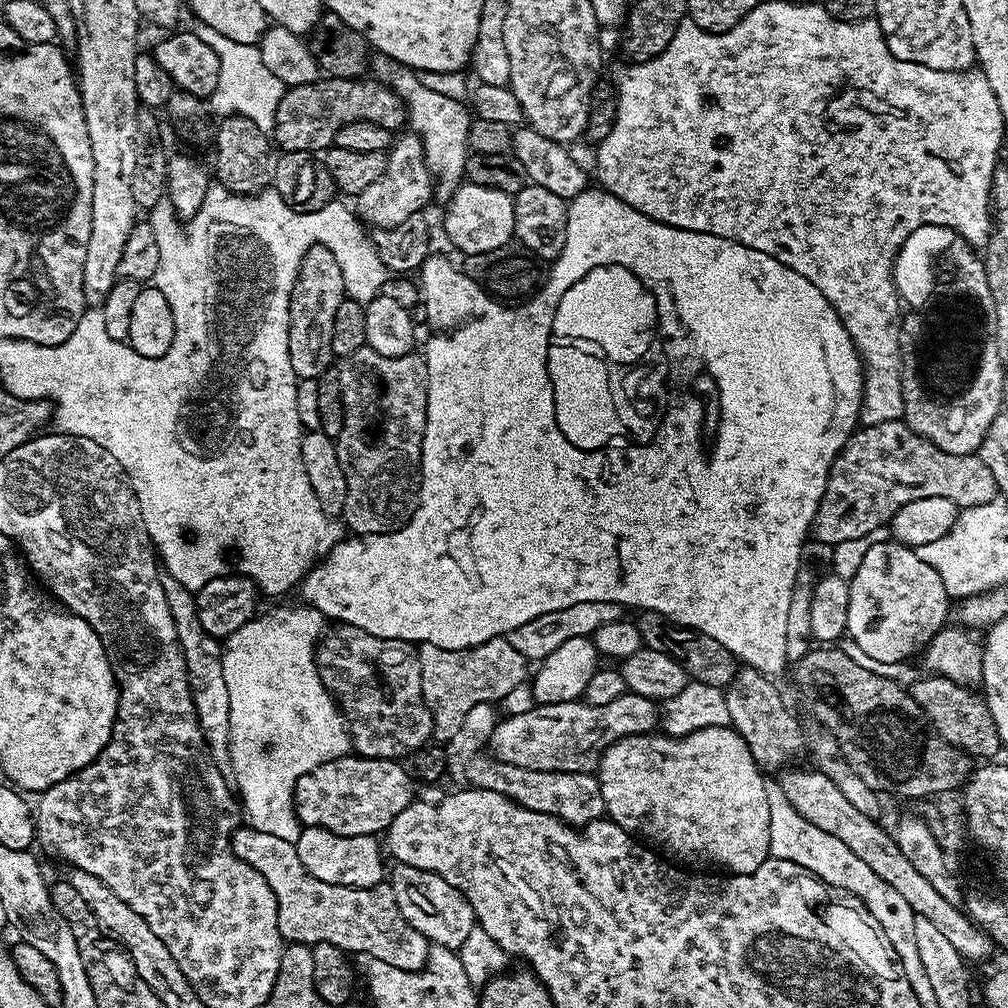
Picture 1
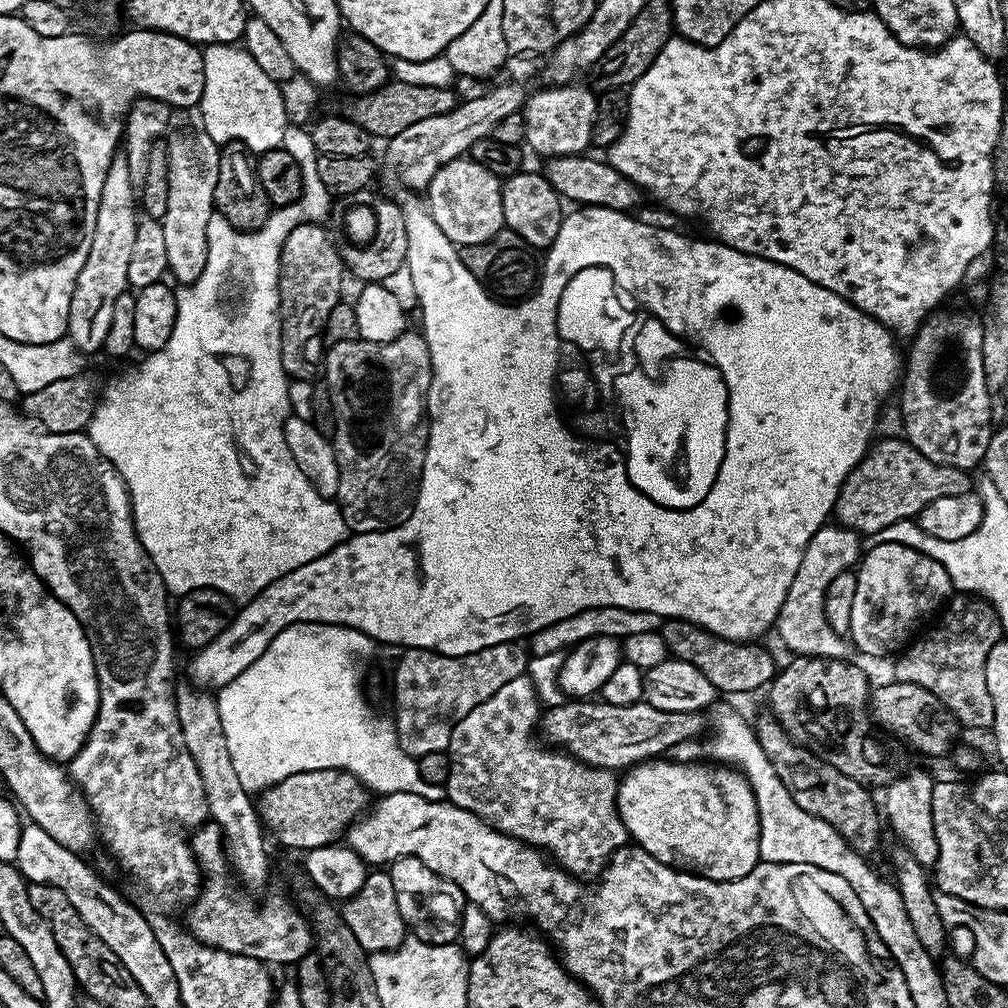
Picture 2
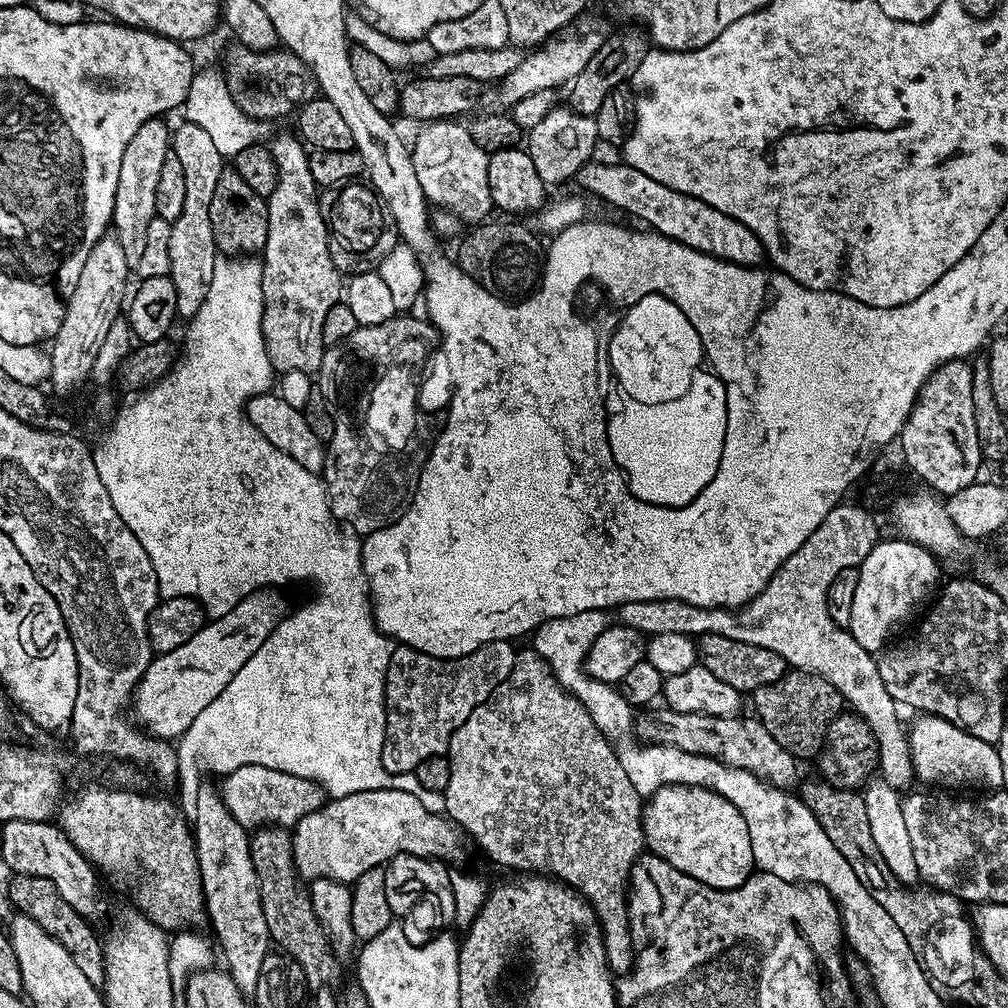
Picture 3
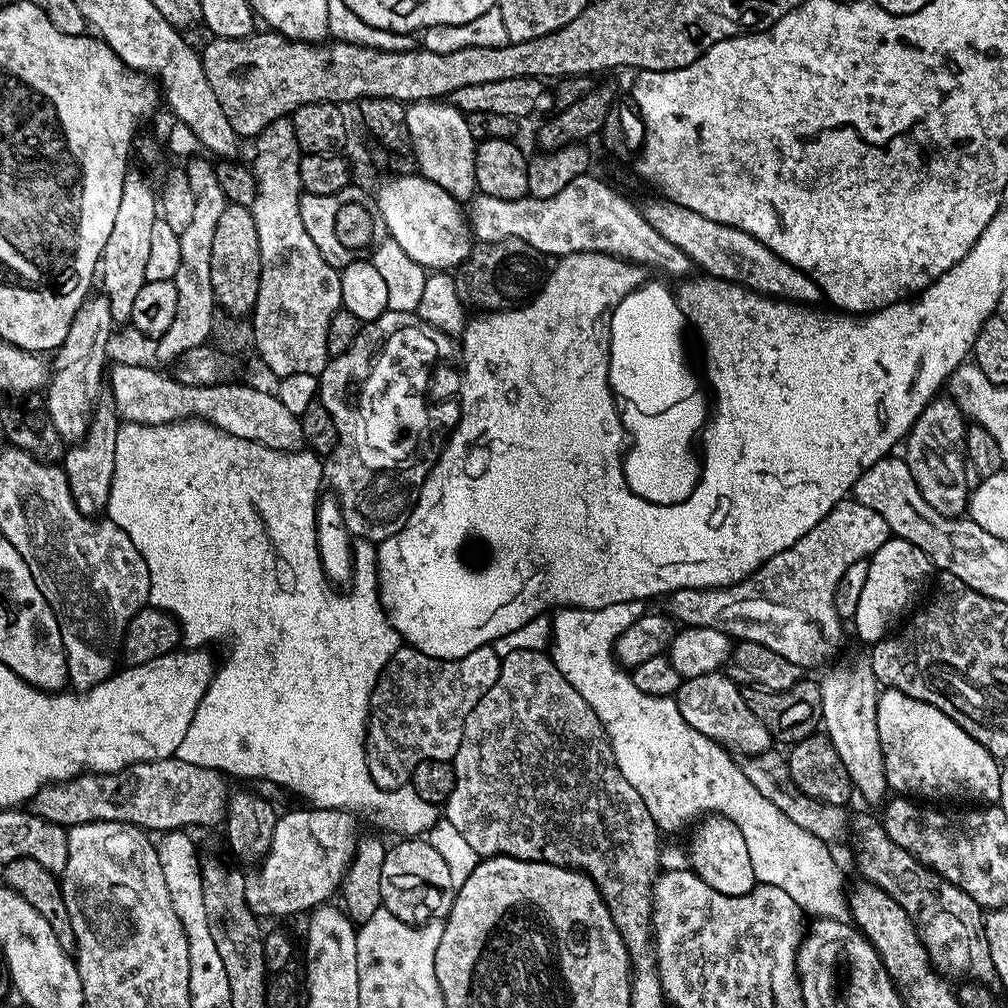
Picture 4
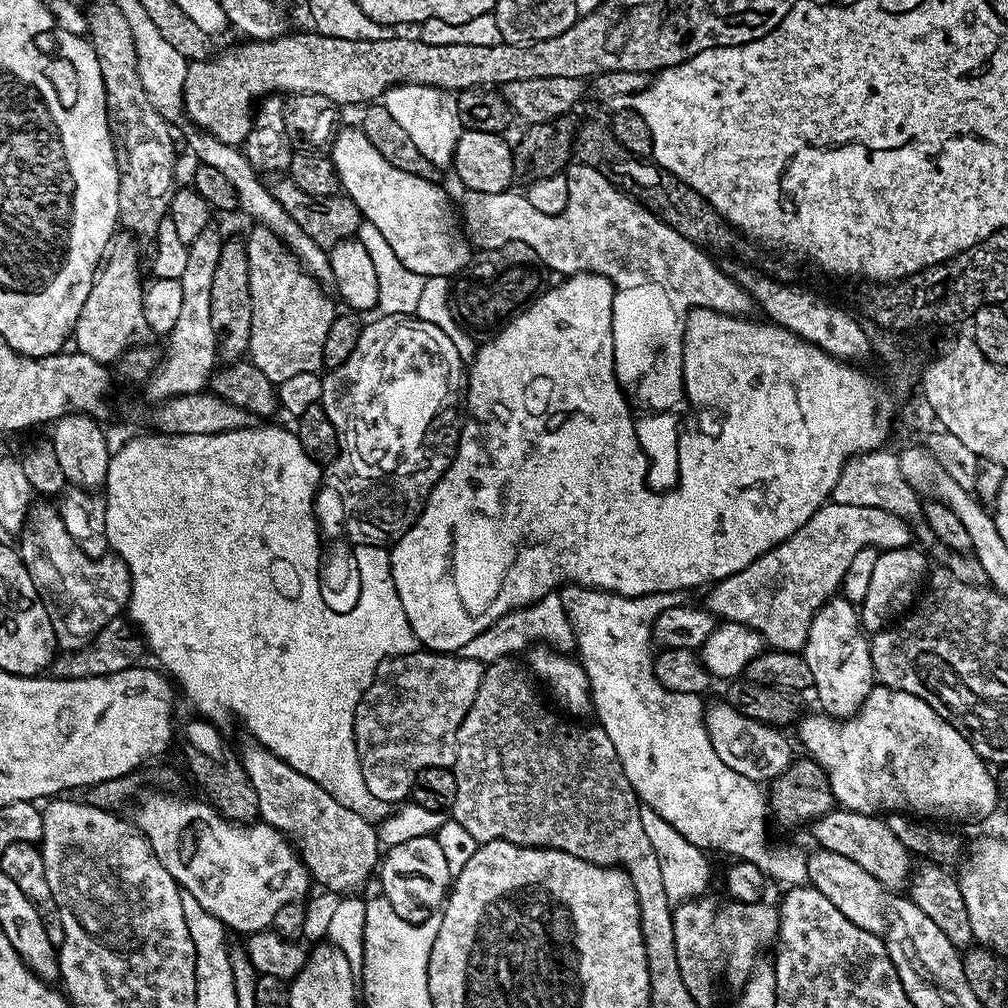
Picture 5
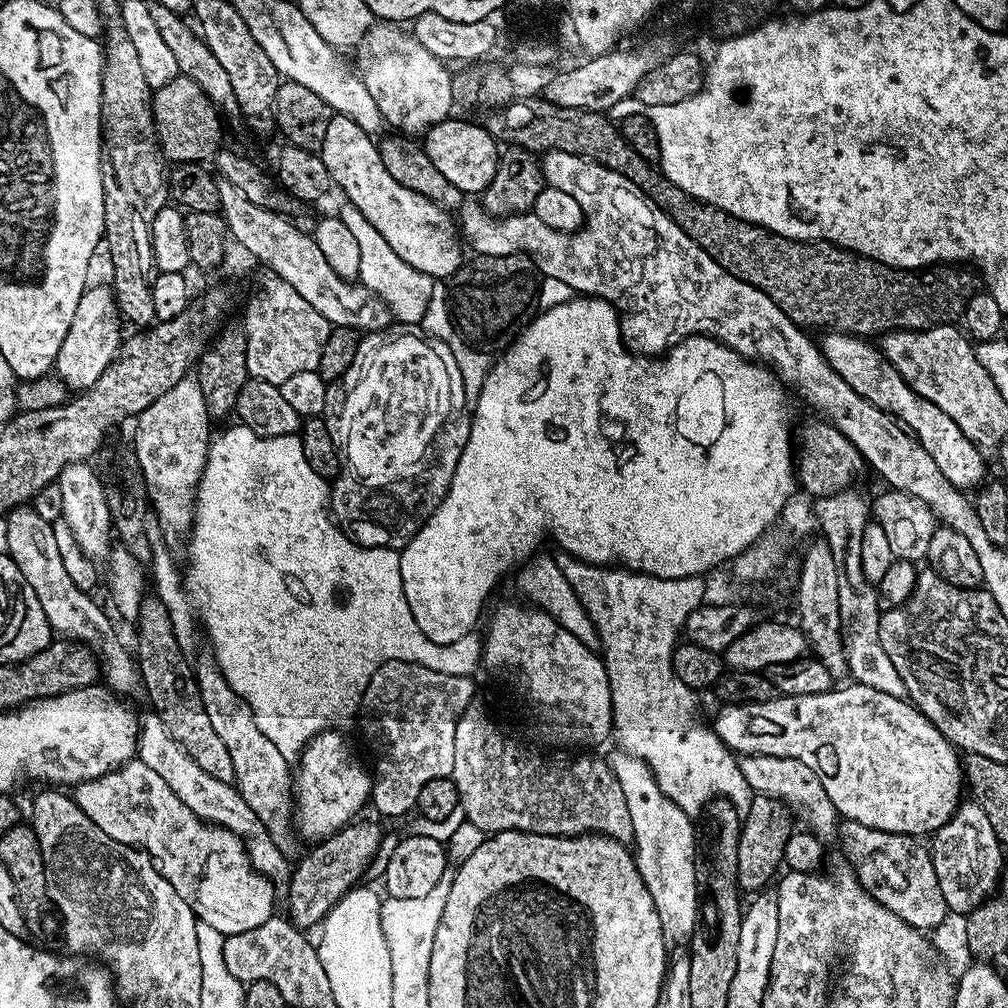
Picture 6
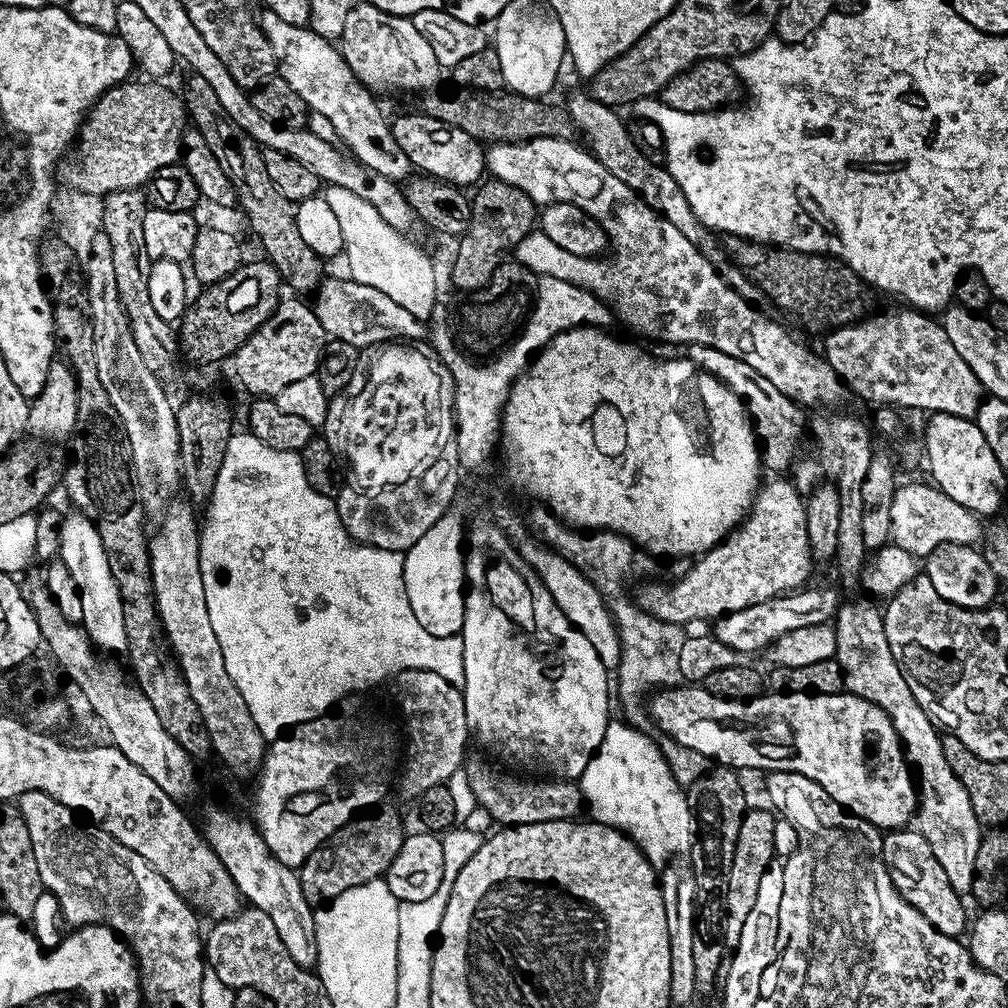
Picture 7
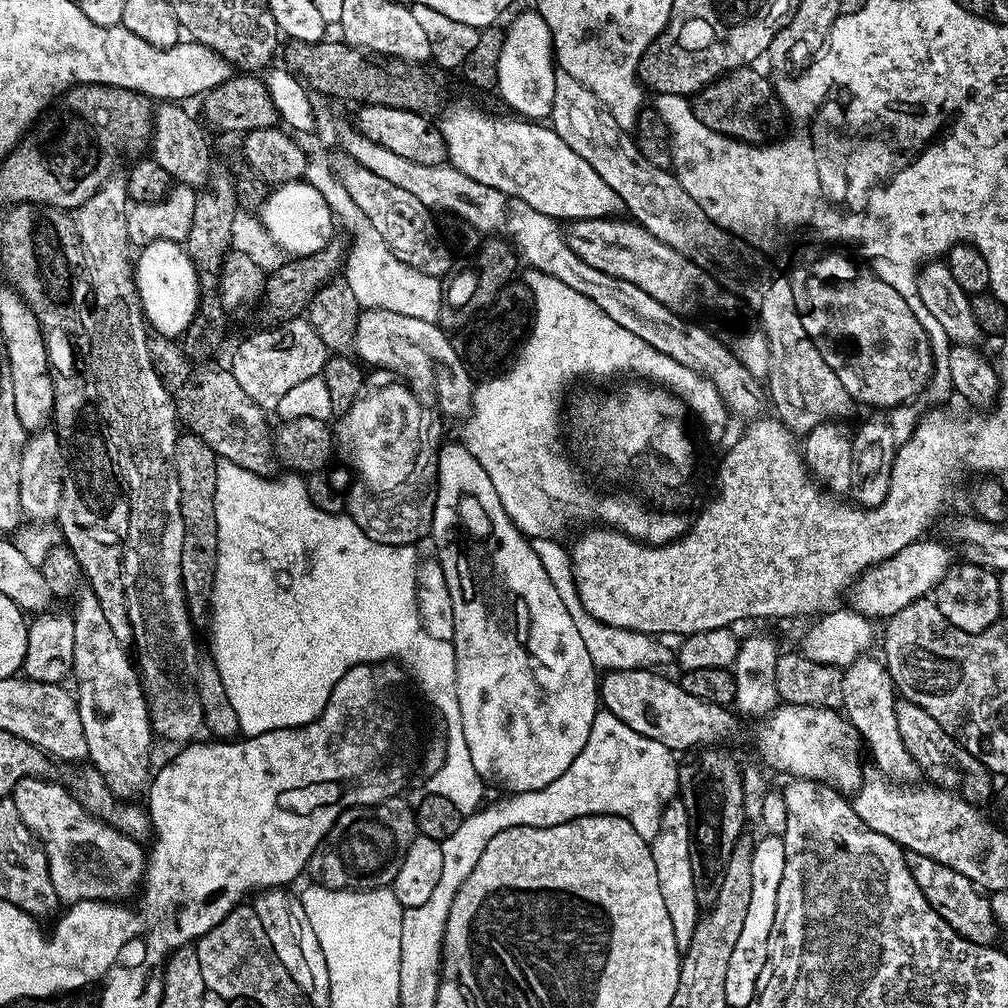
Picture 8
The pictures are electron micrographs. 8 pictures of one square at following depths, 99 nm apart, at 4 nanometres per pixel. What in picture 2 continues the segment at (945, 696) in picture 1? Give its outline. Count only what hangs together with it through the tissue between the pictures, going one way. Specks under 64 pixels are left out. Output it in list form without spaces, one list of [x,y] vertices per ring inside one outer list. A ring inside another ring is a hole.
[[[890,681],[883,687],[876,687],[869,697],[869,711],[871,719],[876,723],[884,724],[885,728],[898,734],[914,749],[928,756],[944,755],[953,738],[955,721],[944,712],[941,712],[941,702],[936,695],[931,694],[925,687],[914,683]],[[940,711],[942,714],[938,713]],[[928,726],[928,730],[920,730]]]

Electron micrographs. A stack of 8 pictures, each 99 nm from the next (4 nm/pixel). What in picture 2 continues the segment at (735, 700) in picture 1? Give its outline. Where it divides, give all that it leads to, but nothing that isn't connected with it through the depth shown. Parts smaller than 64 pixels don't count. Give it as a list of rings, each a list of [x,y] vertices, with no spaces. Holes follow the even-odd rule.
[[[765,714],[760,721],[755,721],[754,731],[756,741],[760,743],[762,750],[766,750],[766,758],[770,758],[778,778],[782,778],[782,786],[790,790],[794,802],[798,802],[798,806],[802,806],[806,814],[822,818],[822,822],[834,826],[834,830],[842,834],[842,838],[847,840],[854,851],[865,858],[871,857],[871,852],[876,848],[876,839],[880,836],[880,822],[882,826],[877,801],[875,804],[868,793],[871,791],[854,778],[842,774],[842,770],[838,770],[821,756],[815,756],[809,748],[797,744],[775,716]]]

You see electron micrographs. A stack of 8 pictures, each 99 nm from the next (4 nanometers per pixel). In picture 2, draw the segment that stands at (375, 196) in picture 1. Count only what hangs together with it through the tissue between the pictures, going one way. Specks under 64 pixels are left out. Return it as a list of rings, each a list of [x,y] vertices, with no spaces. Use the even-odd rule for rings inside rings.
[[[523,83],[500,84],[473,100],[457,103],[454,110],[446,114],[438,114],[438,118],[425,118],[422,122],[414,122],[410,130],[402,130],[402,134],[391,137],[388,144],[388,160],[400,180],[408,188],[427,189],[428,183],[438,174],[438,170],[446,162],[461,159],[471,153],[474,142],[491,137],[494,126],[502,122],[502,118],[510,118],[510,114],[521,111],[526,103],[526,91]]]

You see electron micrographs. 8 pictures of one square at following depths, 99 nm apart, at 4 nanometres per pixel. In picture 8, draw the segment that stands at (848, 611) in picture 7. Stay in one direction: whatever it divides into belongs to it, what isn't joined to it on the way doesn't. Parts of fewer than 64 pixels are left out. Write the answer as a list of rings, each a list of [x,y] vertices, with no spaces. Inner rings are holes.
[[[872,654],[862,655],[843,669],[843,674],[843,715],[862,740],[864,738],[865,742],[872,747],[872,752],[876,755],[876,764],[880,767],[877,769],[896,778],[912,778],[908,776],[918,772],[918,765],[908,749],[904,747],[902,738],[898,734],[898,718],[896,717],[898,693],[883,659],[876,657],[875,660]]]

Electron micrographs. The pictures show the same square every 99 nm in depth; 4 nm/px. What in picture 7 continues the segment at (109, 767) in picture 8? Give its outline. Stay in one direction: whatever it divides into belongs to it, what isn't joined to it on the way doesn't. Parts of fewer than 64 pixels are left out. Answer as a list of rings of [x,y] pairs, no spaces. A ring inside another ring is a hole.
[[[72,510],[60,521],[60,555],[58,560],[65,564],[67,570],[77,583],[82,600],[82,627],[88,633],[89,640],[97,649],[105,648],[108,652],[123,653],[127,646],[126,627],[123,622],[123,600],[119,593],[118,582],[111,573],[110,558],[103,545],[99,530],[91,518],[79,510]]]

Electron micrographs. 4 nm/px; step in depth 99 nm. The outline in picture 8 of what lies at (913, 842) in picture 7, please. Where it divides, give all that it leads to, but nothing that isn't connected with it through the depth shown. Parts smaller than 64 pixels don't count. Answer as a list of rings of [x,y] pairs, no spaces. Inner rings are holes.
[[[918,855],[908,856],[908,868],[912,871],[914,882],[918,884],[918,890],[938,910],[938,914],[958,935],[975,944],[995,945],[998,940],[996,919],[992,913],[992,901],[980,888],[972,884],[970,878],[963,877],[948,865]]]

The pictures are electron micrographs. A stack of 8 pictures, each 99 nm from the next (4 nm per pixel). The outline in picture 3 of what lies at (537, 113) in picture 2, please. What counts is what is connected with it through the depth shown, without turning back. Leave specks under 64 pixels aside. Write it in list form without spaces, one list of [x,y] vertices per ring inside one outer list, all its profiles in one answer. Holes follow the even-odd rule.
[[[557,106],[526,136],[526,150],[530,154],[530,162],[534,162],[538,178],[546,186],[564,184],[567,180],[575,181],[577,174],[584,169],[584,165],[595,157],[592,155],[595,154],[596,148],[598,149],[598,141],[595,119],[579,116],[564,106]]]

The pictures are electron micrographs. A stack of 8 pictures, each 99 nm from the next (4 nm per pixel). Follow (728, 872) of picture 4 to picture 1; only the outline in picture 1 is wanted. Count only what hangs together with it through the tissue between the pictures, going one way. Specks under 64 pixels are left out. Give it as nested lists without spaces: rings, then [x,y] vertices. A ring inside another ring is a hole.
[[[710,726],[680,737],[665,734],[624,736],[618,742],[611,744],[604,752],[598,769],[604,811],[607,819],[611,820],[612,823],[618,825],[622,830],[631,832],[641,841],[655,846],[665,857],[671,858],[681,865],[695,866],[700,870],[727,870],[733,876],[750,874],[754,870],[758,870],[758,866],[762,866],[762,862],[770,859],[770,802],[766,798],[766,777],[764,776],[765,773],[756,765],[750,754],[750,746],[746,746],[744,739],[731,726],[723,728]]]

